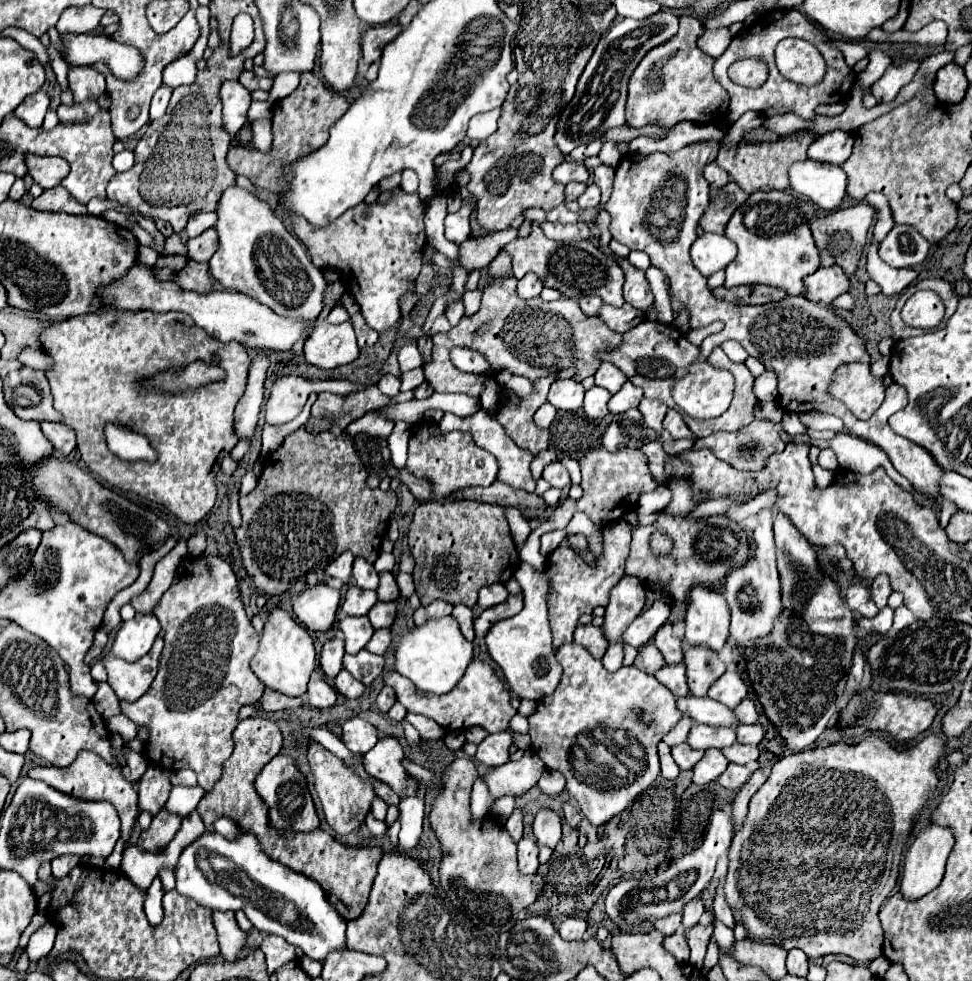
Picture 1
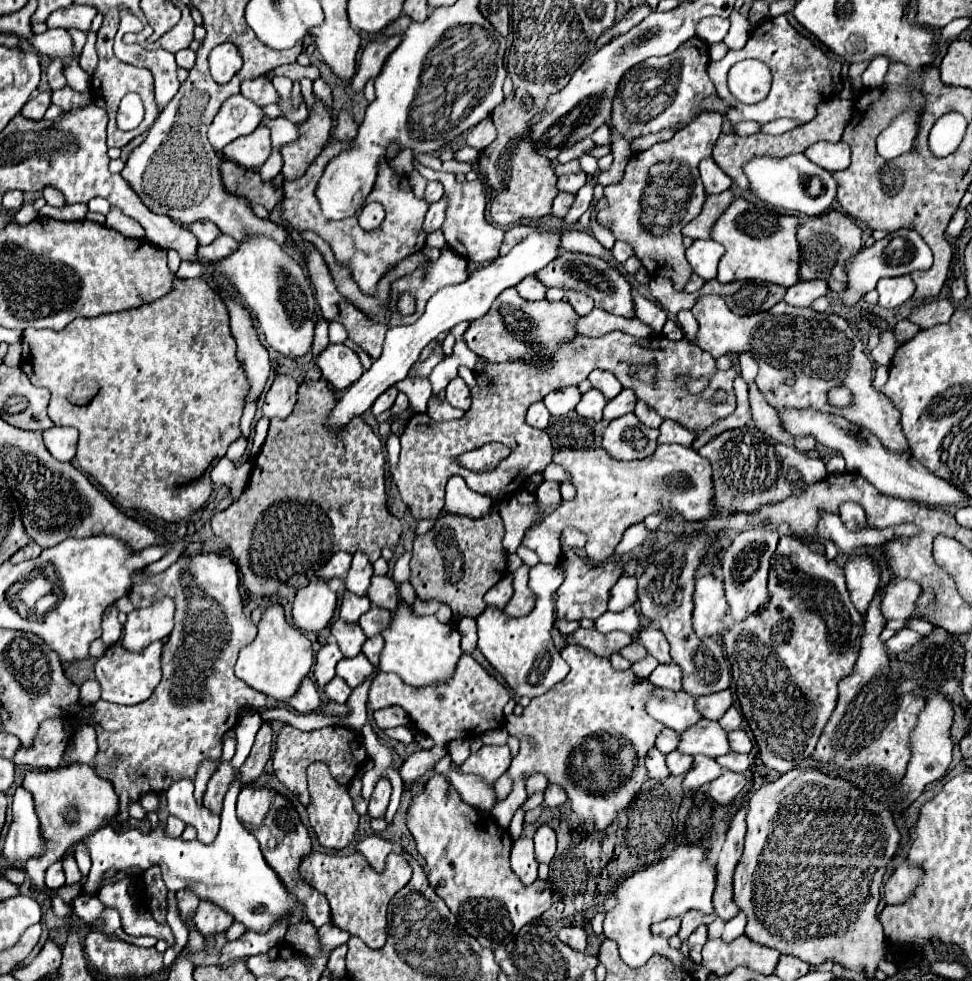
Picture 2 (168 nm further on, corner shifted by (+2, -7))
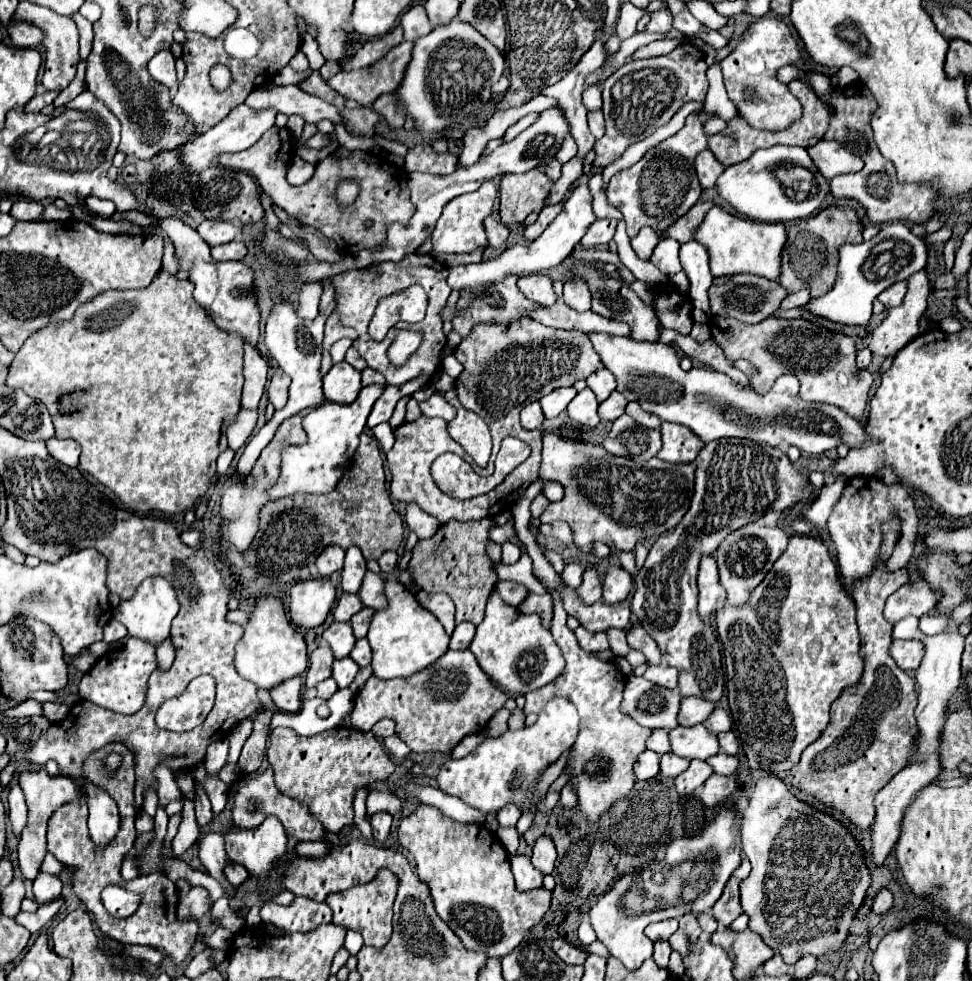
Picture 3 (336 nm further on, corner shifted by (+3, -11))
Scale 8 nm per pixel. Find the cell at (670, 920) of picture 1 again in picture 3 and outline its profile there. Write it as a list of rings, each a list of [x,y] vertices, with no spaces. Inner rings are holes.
[[[666,919],[666,921],[658,921],[658,923],[652,923],[646,927],[646,937],[652,939],[652,941],[664,941],[668,939],[674,931],[678,929],[678,921],[676,919]]]

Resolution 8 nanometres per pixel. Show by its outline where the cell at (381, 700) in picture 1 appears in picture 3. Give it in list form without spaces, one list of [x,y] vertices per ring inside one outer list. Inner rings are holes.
[[[380,719],[374,727],[372,727],[372,733],[380,739],[386,739],[394,733],[394,721],[392,719]]]

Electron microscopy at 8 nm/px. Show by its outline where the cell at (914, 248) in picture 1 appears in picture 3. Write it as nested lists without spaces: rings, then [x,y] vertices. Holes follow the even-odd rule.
[[[892,221],[884,223],[880,233],[870,241],[844,243],[838,251],[838,257],[840,261],[834,287],[826,295],[810,299],[804,309],[832,323],[866,325],[872,315],[872,301],[896,281],[904,281],[912,273],[924,269],[928,261],[928,249],[926,243],[916,237],[906,223]]]

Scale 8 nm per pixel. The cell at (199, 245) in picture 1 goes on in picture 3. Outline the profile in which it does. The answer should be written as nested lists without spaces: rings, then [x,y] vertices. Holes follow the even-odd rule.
[[[236,239],[236,241],[226,243],[226,245],[212,247],[212,257],[216,261],[240,261],[246,253],[248,253],[248,249],[246,249],[242,239]]]

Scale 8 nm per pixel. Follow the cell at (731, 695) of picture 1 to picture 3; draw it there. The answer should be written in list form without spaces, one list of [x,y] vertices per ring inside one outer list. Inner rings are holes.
[[[682,697],[680,701],[680,711],[678,711],[678,725],[682,727],[692,727],[708,719],[712,713],[714,705],[708,703],[706,699],[694,699],[694,697]]]

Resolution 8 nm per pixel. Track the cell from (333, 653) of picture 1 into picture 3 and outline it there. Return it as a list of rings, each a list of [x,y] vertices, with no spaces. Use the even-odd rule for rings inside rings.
[[[318,645],[312,653],[310,653],[310,665],[308,665],[308,673],[306,673],[306,687],[316,687],[320,681],[328,679],[332,673],[332,661],[334,655],[330,651],[328,645]]]

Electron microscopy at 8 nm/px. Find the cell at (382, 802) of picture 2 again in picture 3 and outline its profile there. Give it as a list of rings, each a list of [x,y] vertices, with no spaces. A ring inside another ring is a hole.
[[[376,813],[370,819],[372,823],[372,831],[374,831],[374,839],[376,841],[386,841],[388,833],[390,833],[390,825],[392,825],[392,817],[388,813]]]

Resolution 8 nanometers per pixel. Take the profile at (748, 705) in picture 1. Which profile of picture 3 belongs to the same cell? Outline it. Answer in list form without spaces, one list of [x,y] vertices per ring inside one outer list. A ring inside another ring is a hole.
[[[716,705],[716,709],[712,711],[712,715],[702,723],[710,733],[714,733],[714,735],[718,735],[718,733],[722,733],[722,731],[730,731],[730,727],[732,727],[732,721],[730,721],[730,717],[728,717],[728,713],[720,707],[720,705]]]

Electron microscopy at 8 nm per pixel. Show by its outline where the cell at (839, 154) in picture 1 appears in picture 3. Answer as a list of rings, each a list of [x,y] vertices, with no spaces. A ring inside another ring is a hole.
[[[822,139],[814,147],[808,149],[814,165],[818,171],[826,177],[832,179],[842,173],[856,173],[864,167],[864,161],[858,155],[852,155],[844,145],[838,141],[826,141]]]

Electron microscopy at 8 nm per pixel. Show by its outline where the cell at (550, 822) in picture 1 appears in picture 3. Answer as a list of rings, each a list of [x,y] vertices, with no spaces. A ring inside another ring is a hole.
[[[546,835],[538,837],[534,843],[534,855],[532,855],[532,865],[536,869],[540,869],[544,875],[550,875],[554,871],[554,863],[556,863],[556,849],[554,849],[554,841]]]

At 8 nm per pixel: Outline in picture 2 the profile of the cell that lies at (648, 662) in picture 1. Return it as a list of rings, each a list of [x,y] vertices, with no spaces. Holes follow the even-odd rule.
[[[633,641],[631,645],[627,645],[627,647],[623,647],[621,651],[619,651],[625,659],[629,659],[631,663],[637,663],[637,661],[641,661],[641,659],[645,659],[649,653],[647,653],[647,649],[639,643],[639,641]]]

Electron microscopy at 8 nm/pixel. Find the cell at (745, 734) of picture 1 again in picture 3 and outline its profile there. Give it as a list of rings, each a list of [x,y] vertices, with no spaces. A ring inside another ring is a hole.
[[[732,731],[720,733],[718,739],[720,739],[720,751],[724,751],[726,755],[736,755],[738,753],[738,741],[736,741]]]

